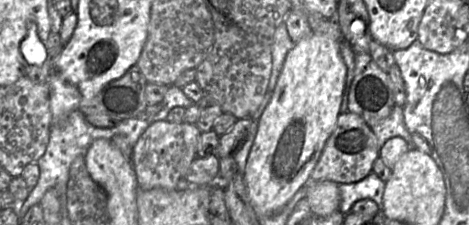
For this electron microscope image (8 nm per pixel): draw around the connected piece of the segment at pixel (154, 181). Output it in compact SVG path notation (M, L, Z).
M162 120L150 125L133 147L131 163L137 176L139 188L177 189L178 181L188 173L191 163L197 158L197 144L201 131L195 124L170 123Z

